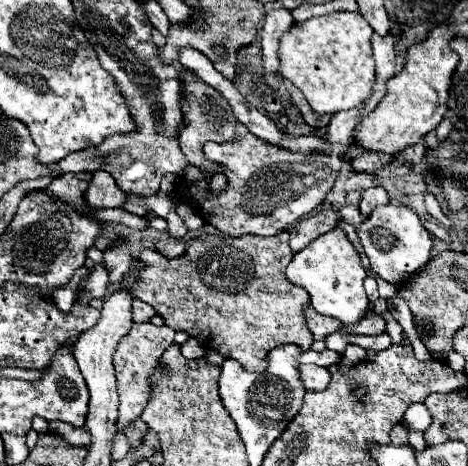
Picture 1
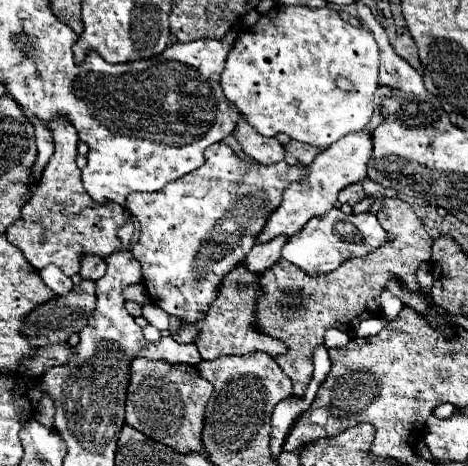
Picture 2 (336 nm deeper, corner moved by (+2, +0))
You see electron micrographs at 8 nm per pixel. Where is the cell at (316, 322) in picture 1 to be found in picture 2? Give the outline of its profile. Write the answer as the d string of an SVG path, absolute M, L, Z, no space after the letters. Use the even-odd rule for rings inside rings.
M381 198L381 210L377 214L379 224L389 232L391 242L377 248L363 258L349 258L337 270L319 276L305 276L297 266L281 260L261 278L263 294L259 296L261 314L257 314L257 324L269 336L283 340L289 352L277 356L281 370L293 380L293 392L301 396L313 374L313 352L323 344L323 334L329 328L343 332L353 332L353 328L363 318L379 316L379 294L389 278L403 280L409 290L419 290L415 280L415 270L421 262L431 260L431 238L423 230L421 220L415 216L413 208L401 198Z

